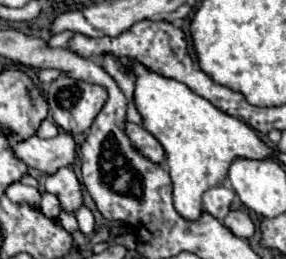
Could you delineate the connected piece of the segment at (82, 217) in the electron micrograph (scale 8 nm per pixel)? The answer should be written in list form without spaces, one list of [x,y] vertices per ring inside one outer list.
[[[85,205],[78,209],[75,216],[79,225],[79,231],[84,234],[90,234],[95,230],[94,215]]]

